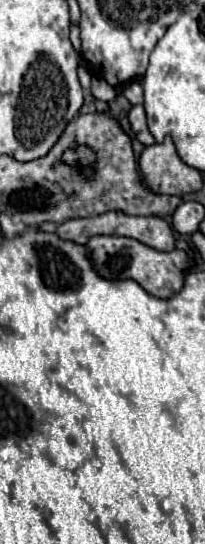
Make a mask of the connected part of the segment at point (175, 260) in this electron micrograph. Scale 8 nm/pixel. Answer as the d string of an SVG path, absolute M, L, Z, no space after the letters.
M96 235L88 241L88 249L92 251L92 263L94 269L112 281L118 279L134 279L140 283L150 295L168 299L174 293L178 293L184 285L184 275L188 269L188 255L180 249L174 251L156 251L136 239L130 237L110 237L110 235Z

